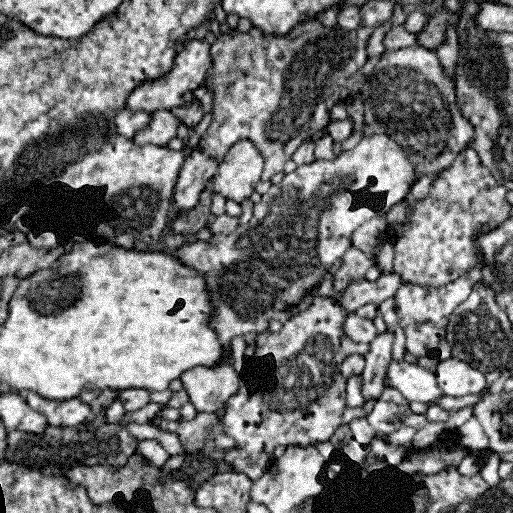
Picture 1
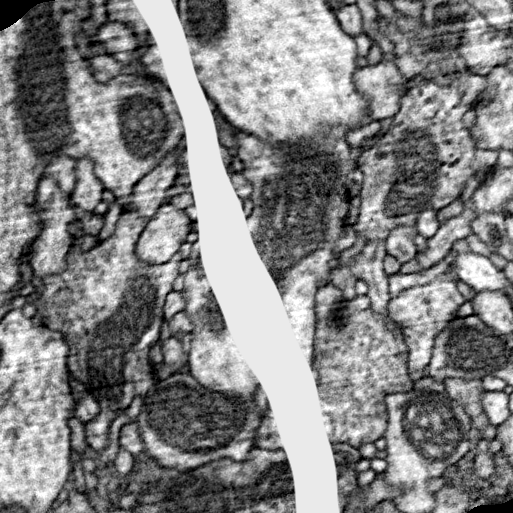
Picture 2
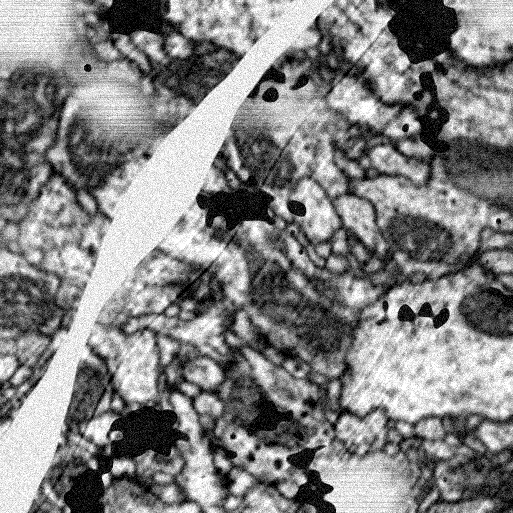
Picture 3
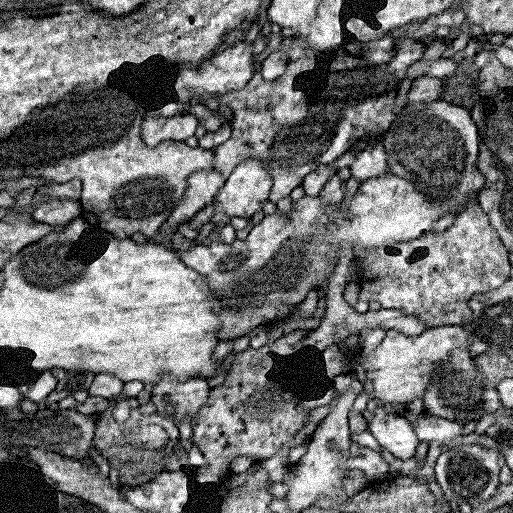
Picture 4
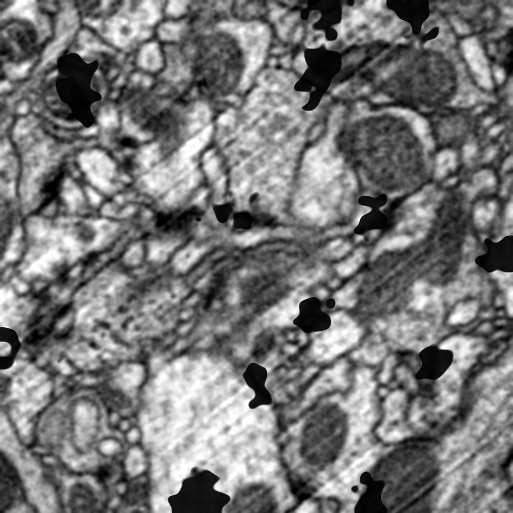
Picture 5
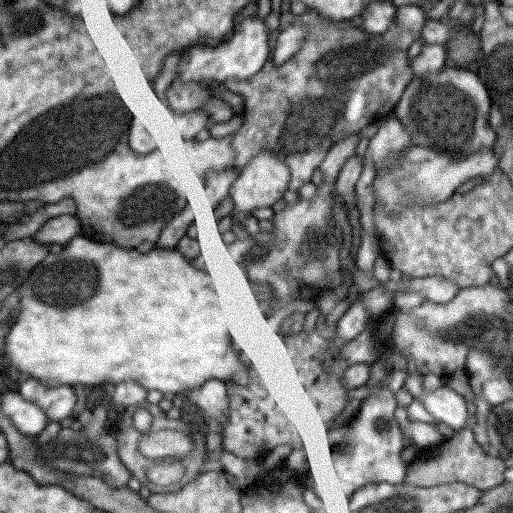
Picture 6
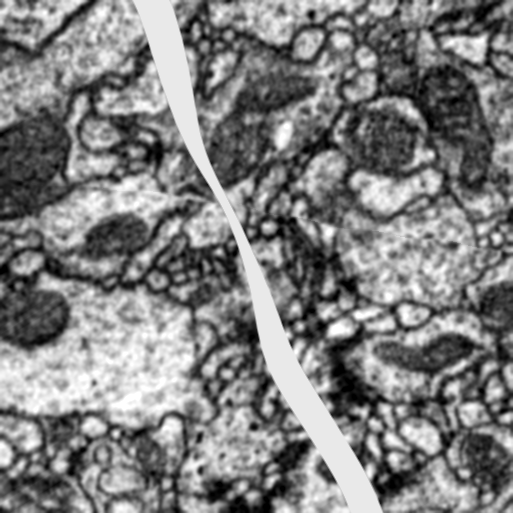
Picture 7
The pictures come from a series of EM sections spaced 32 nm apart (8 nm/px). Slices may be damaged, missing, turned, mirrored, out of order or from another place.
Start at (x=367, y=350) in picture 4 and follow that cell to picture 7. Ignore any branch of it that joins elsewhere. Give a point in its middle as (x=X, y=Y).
(x=388, y=324)

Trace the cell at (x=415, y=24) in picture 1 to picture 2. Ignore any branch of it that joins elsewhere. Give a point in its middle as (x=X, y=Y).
(x=124, y=464)

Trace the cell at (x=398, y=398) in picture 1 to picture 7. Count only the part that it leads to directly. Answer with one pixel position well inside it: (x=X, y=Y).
(x=390, y=440)

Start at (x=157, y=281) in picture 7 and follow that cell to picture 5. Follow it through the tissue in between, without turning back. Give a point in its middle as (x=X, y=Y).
(x=279, y=395)

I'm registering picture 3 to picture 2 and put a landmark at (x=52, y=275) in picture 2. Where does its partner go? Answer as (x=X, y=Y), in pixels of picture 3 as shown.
(x=332, y=90)

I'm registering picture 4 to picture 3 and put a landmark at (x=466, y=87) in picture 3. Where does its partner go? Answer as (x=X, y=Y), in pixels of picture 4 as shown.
(x=122, y=39)

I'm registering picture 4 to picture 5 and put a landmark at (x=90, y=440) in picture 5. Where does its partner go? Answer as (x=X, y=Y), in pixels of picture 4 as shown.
(x=126, y=430)

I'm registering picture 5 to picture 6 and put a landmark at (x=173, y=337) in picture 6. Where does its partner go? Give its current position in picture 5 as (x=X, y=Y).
(x=191, y=411)

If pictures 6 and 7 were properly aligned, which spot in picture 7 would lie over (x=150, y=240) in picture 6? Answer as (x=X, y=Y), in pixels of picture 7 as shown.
(x=115, y=273)

